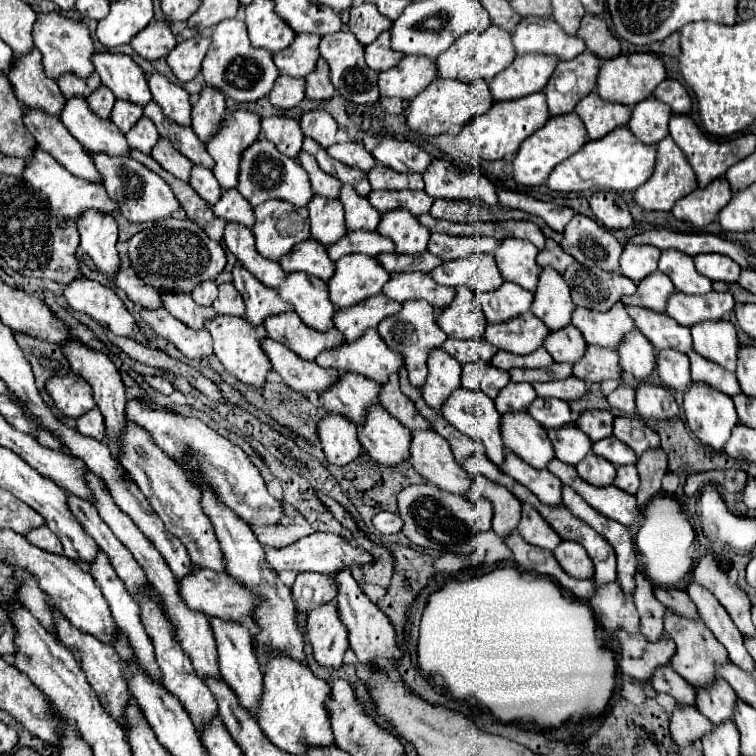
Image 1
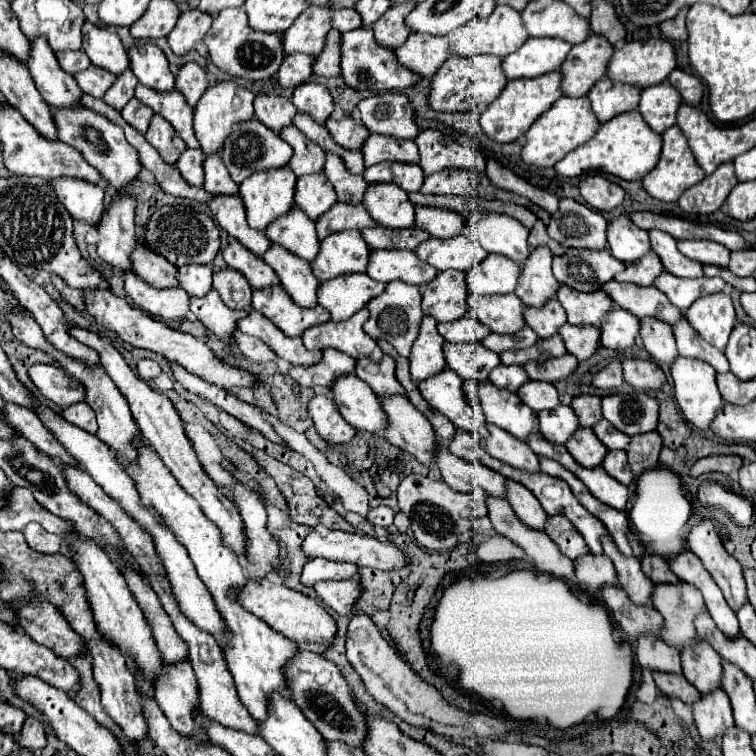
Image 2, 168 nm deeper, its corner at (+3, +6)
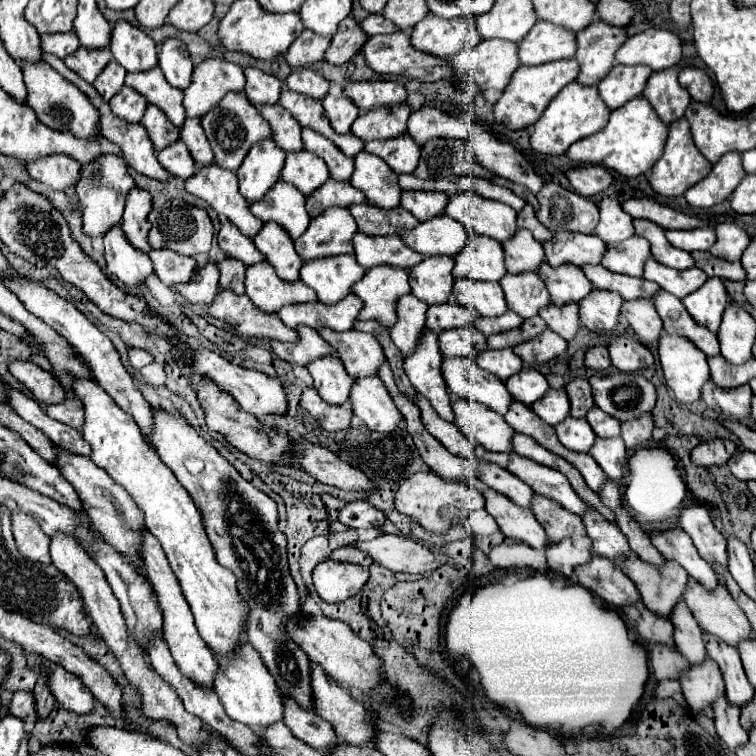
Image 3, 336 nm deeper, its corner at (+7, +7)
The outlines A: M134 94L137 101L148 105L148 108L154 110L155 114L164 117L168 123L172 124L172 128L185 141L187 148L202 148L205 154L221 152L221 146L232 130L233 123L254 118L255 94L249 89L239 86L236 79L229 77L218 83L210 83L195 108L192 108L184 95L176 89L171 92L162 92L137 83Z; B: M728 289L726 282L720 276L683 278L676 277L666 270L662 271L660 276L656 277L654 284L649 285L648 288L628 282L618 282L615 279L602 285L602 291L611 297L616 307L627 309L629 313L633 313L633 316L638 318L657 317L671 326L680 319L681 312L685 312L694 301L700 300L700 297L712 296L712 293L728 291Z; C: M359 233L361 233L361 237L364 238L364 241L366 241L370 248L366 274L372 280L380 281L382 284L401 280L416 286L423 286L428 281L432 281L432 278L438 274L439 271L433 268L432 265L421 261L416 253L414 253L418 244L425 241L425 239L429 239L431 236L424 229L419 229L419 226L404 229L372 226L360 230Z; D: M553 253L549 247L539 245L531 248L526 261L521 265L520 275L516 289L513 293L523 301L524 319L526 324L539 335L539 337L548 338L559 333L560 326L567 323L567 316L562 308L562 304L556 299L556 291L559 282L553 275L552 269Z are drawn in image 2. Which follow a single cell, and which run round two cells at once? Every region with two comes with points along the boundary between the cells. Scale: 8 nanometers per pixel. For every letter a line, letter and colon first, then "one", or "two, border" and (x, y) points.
A: two, border (195, 108), (192, 116), (192, 127), (199, 147)
B: two, border (652, 285), (667, 298), (681, 311)
C: two, border (370, 248), (406, 248), (413, 251)
D: two, border (554, 296), (538, 307), (525, 304)

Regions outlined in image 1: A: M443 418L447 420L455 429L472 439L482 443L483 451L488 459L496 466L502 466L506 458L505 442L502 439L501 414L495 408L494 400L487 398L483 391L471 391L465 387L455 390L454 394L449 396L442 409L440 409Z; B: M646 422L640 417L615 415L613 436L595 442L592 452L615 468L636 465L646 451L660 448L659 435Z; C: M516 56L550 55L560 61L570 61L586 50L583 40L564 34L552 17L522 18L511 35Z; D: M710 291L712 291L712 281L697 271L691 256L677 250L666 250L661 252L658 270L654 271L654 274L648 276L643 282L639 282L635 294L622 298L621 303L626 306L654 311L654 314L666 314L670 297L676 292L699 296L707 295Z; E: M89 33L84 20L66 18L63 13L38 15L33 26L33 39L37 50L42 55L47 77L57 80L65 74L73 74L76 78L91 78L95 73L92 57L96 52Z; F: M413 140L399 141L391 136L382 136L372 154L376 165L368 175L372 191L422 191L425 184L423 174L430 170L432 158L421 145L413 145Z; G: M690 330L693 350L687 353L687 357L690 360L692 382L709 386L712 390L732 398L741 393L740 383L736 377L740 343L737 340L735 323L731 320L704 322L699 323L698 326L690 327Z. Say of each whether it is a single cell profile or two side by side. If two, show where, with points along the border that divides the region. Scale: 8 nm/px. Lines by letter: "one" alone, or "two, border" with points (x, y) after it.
A: one
B: two, border (613, 436), (626, 444), (637, 458)
C: one
D: two, border (657, 270), (660, 270), (666, 276), (676, 291)
E: one
F: two, border (377, 163), (398, 173), (419, 173), (422, 176)
G: two, border (693, 350), (709, 361), (735, 374)

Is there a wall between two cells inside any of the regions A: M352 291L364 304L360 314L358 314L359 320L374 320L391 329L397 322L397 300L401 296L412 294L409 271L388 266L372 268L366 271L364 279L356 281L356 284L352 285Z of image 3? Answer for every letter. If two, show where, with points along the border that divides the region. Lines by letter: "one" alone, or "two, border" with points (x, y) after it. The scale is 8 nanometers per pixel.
A: one

